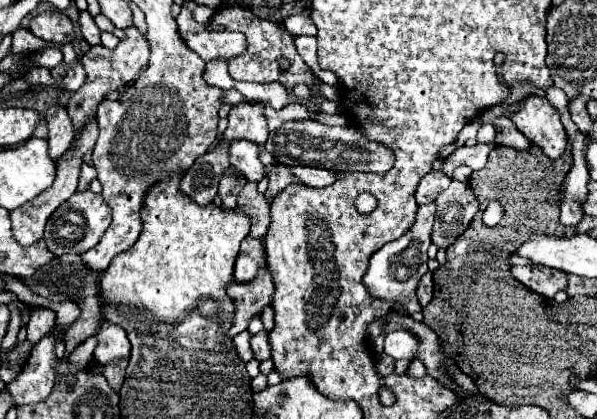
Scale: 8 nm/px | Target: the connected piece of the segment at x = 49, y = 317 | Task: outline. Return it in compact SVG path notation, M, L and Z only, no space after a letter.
M32 307L28 321L28 341L40 341L56 323L56 311L50 307Z

